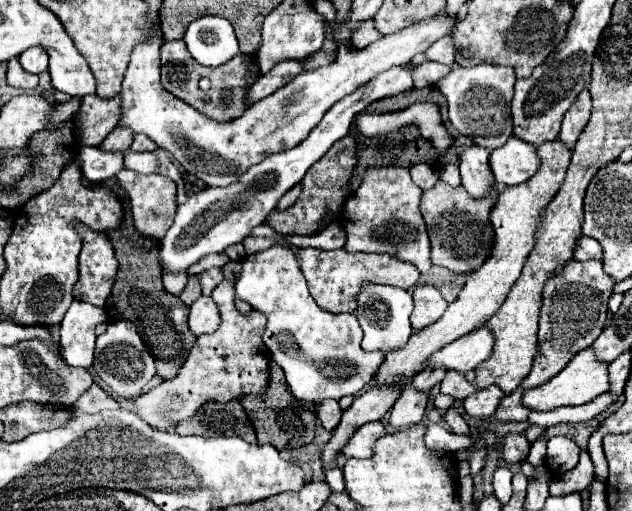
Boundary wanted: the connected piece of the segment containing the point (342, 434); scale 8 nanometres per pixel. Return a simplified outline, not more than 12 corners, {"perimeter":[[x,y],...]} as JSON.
{"perimeter":[[367,390],[343,412],[321,452],[323,468],[363,424],[381,420],[401,390]]}

